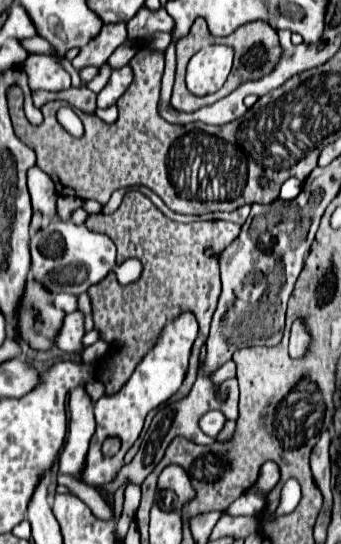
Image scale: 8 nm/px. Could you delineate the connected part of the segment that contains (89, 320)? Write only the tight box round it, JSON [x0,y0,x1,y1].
[78,292,94,333]

